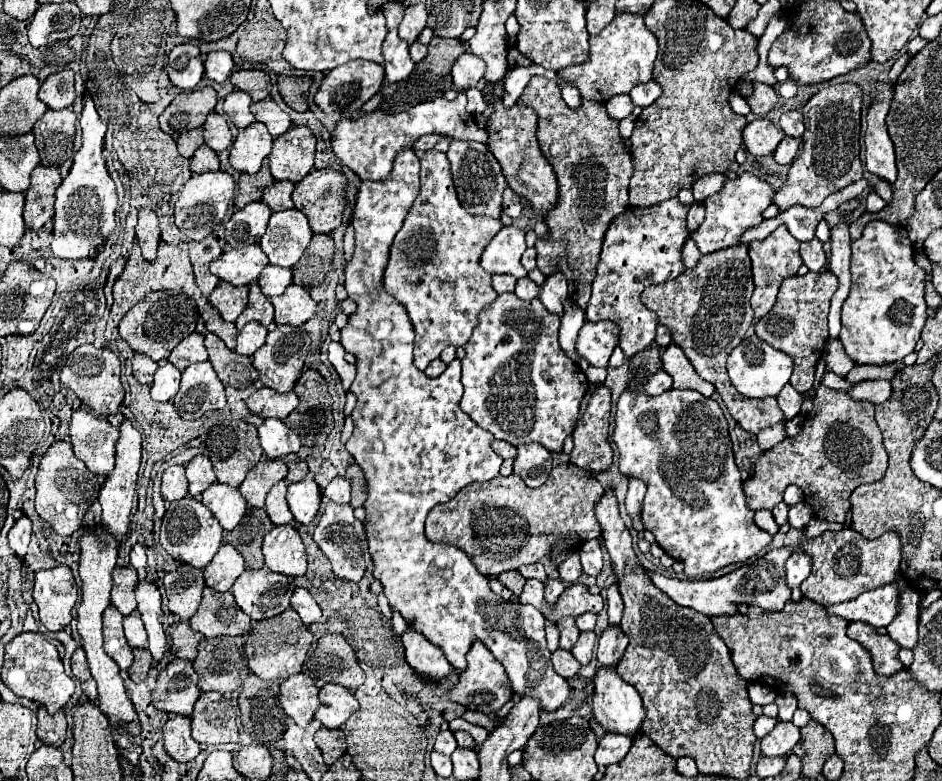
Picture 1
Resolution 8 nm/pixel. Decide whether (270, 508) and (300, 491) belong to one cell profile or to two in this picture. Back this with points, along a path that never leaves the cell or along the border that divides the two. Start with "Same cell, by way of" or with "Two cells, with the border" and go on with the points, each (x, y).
Two cells, with the border (288, 483), (286, 499), (287, 504), (289, 504), (289, 508), (291, 509), (293, 516), (295, 517), (295, 523)

